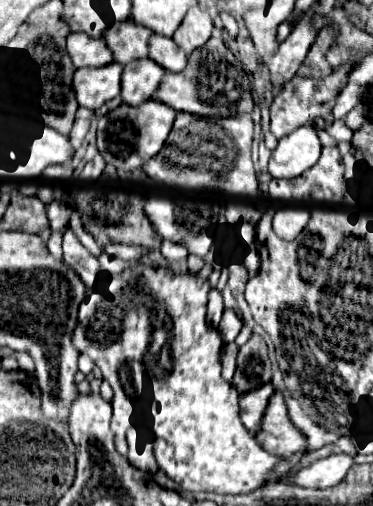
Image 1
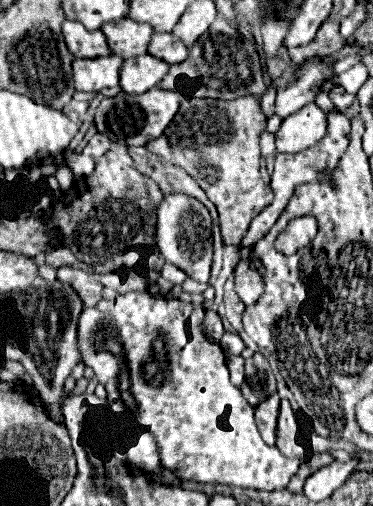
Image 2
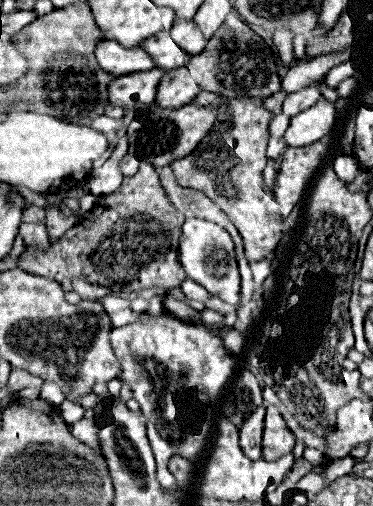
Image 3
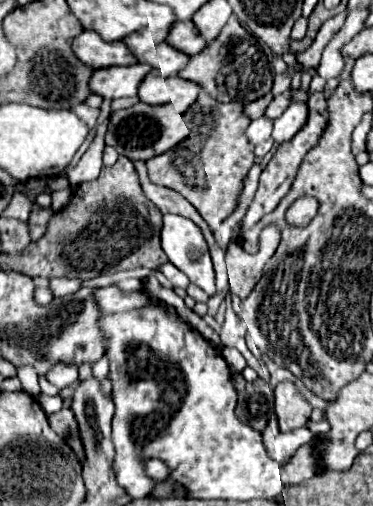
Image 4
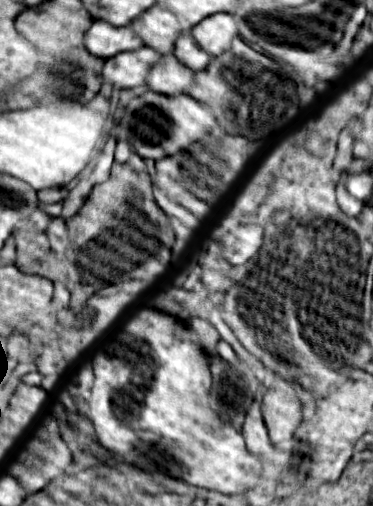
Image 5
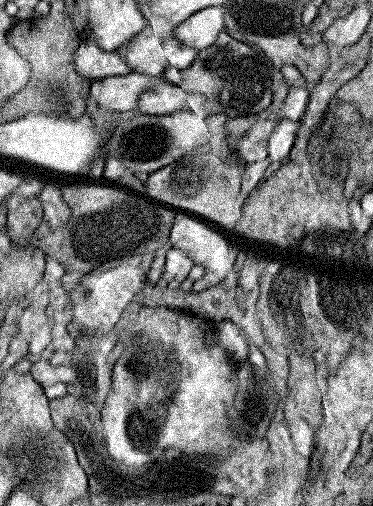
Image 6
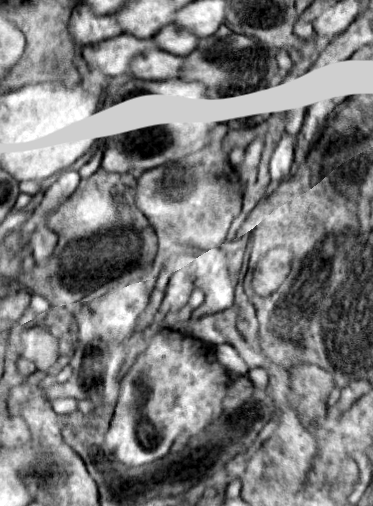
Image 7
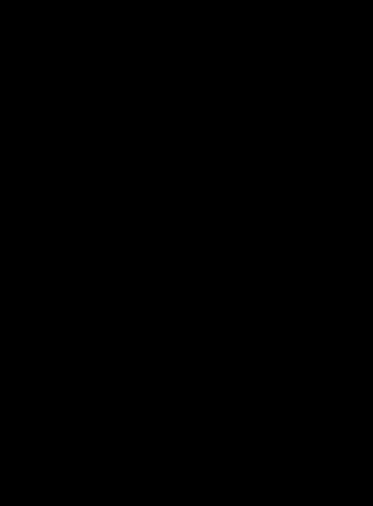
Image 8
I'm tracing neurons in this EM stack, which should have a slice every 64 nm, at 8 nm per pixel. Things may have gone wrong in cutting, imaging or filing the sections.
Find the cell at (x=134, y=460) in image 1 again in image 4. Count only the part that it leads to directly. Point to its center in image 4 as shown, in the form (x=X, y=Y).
(x=159, y=473)

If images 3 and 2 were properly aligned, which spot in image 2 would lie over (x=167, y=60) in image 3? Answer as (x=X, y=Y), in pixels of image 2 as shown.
(x=131, y=47)

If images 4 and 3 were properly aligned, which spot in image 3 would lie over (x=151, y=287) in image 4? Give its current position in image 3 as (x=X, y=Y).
(x=168, y=304)

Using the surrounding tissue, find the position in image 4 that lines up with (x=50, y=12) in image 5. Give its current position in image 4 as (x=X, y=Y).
(x=37, y=13)

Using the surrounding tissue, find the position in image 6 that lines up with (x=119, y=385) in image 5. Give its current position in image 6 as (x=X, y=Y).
(x=139, y=401)

